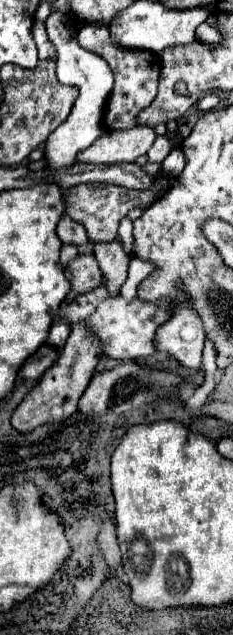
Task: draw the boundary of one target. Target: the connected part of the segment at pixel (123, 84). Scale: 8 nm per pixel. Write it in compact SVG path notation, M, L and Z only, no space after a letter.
M84 24L78 32L78 42L82 46L98 52L104 56L104 60L110 64L110 70L114 72L114 88L106 104L106 114L104 114L104 126L110 130L126 130L136 126L136 116L142 108L150 106L150 102L156 98L158 92L158 76L160 76L160 56L154 52L144 52L144 50L122 50L122 48L112 48L108 40L108 28L106 26L96 26L96 24Z

